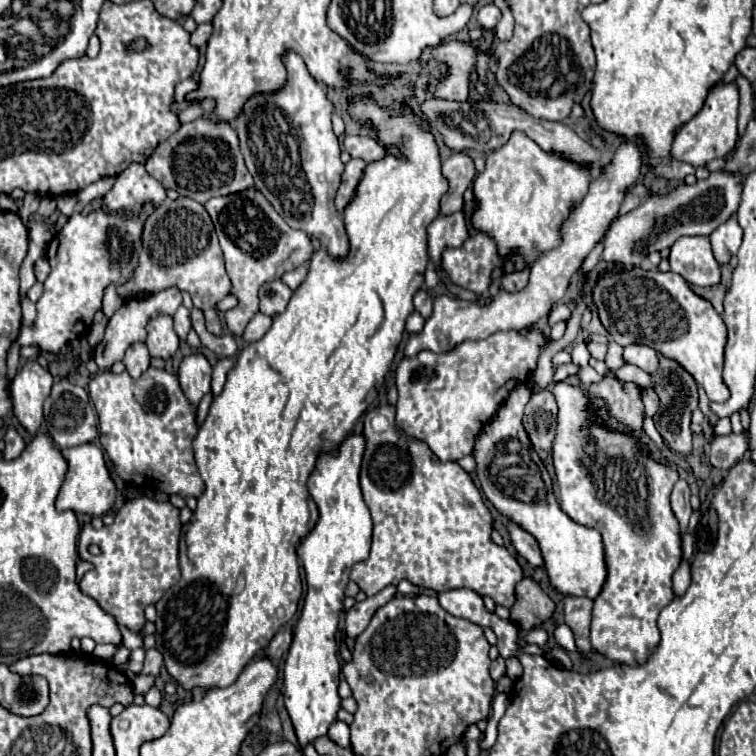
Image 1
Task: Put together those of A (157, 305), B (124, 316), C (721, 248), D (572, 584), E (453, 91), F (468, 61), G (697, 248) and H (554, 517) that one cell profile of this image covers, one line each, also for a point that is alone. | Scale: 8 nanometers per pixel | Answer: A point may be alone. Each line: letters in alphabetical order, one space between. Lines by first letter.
A B
C
D H
E F
G

